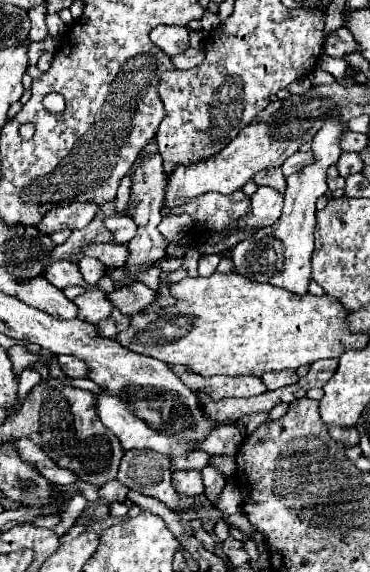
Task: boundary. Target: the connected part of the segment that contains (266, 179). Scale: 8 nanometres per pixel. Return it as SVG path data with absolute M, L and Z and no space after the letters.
M273 168L273 170L261 170L253 176L253 182L257 186L271 186L275 188L279 194L285 192L285 176L279 168Z

